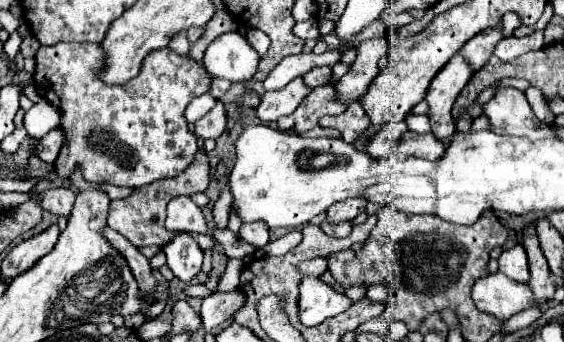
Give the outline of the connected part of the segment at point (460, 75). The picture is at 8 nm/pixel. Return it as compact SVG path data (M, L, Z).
M455 54L433 78L425 98L429 102L429 120L431 120L431 132L435 138L443 140L455 134L451 108L473 74L475 72L471 64L461 54Z

